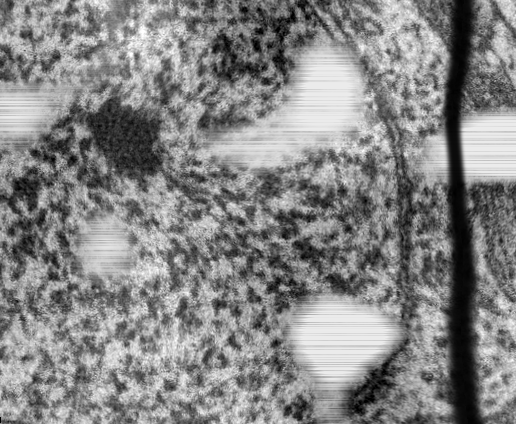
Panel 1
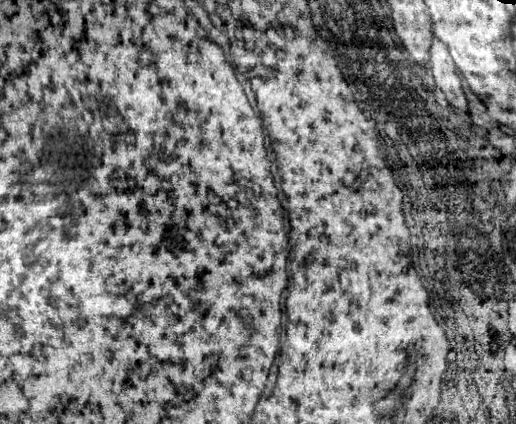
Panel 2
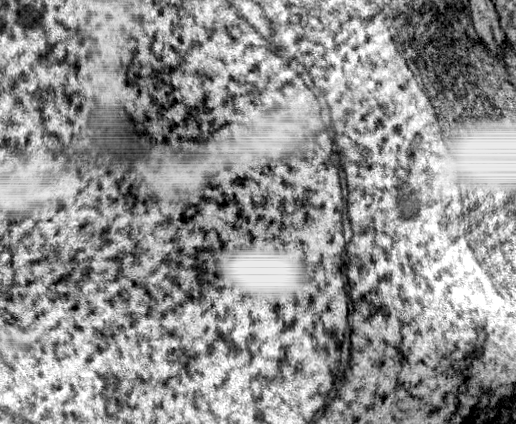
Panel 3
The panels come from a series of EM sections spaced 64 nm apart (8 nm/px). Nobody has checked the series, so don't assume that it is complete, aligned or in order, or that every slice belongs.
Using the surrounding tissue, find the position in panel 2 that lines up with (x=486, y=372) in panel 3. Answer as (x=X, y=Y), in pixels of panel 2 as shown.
(x=402, y=399)

